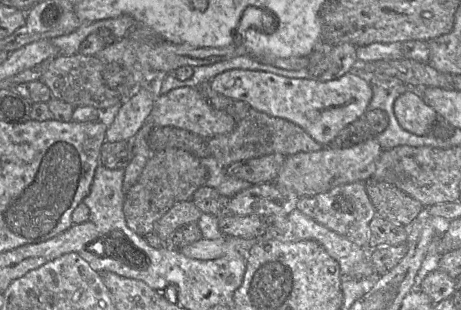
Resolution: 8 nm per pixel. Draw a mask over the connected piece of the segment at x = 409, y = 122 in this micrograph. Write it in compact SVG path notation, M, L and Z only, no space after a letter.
M408 89L394 103L395 116L400 126L416 135L429 134L438 113L428 105L419 89Z

